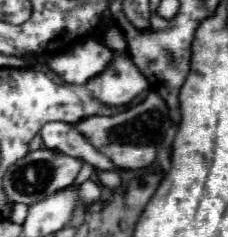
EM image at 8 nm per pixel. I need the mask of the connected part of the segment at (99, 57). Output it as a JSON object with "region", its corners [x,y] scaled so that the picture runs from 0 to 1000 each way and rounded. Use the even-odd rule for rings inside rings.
{"region":[[[395,148],[342,173],[325,198],[263,232],[219,232],[219,291],[307,359],[368,359],[412,316],[447,308],[491,257],[500,224],[456,198],[430,148]]]}

